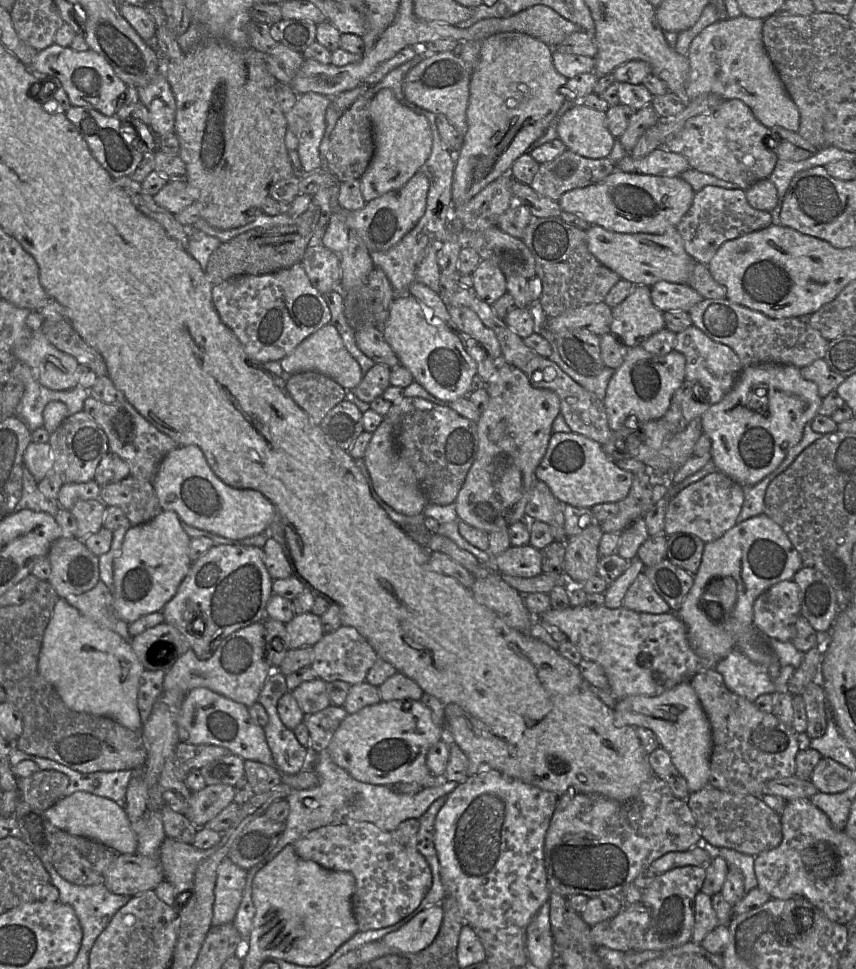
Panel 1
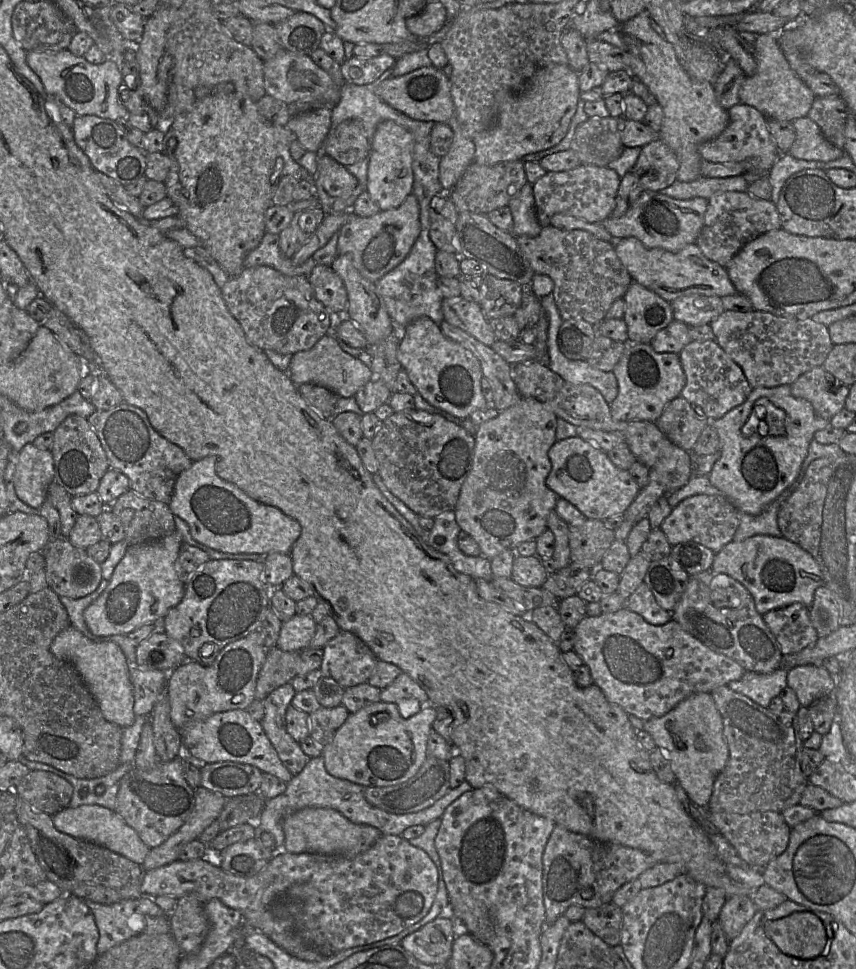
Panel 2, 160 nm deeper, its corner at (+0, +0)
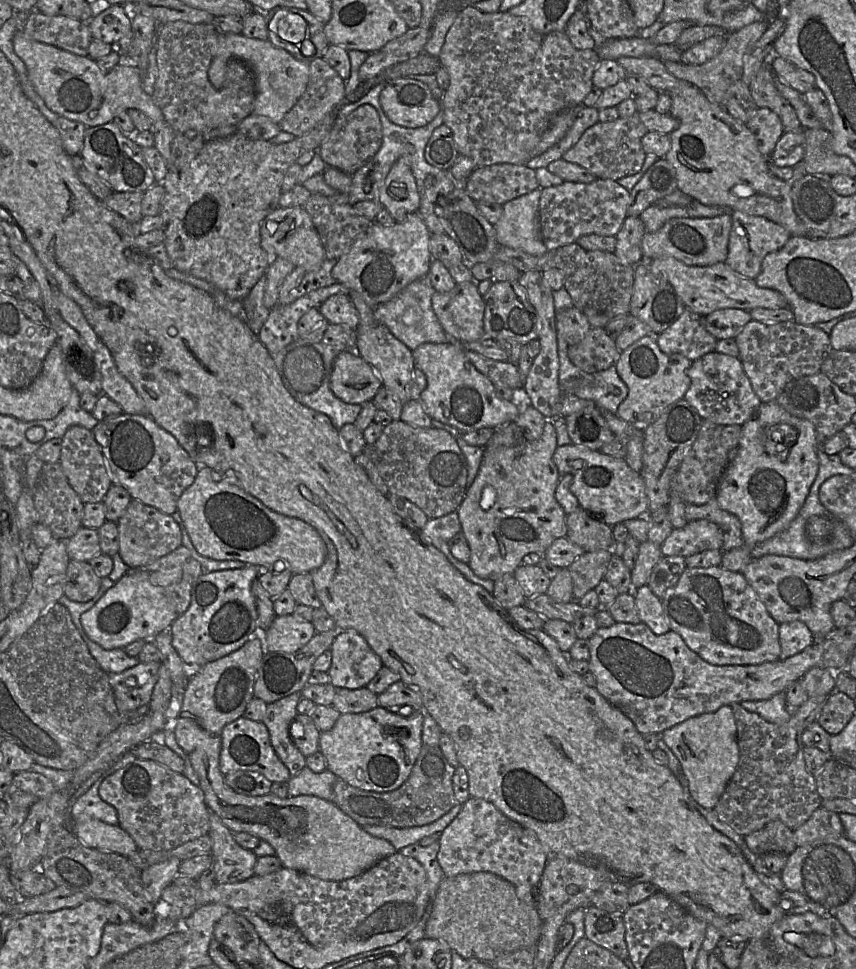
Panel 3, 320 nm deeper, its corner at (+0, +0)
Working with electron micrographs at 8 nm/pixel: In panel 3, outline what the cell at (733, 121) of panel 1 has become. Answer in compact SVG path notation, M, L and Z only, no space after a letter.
M757 108L746 126L754 135L760 153L768 158L785 133L779 116L767 108Z

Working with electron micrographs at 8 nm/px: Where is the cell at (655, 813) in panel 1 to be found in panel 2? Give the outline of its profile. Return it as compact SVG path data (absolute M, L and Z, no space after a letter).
M556 824L543 853L545 924L554 923L571 905L586 909L609 903L620 887L656 863L650 854L640 849L601 842Z

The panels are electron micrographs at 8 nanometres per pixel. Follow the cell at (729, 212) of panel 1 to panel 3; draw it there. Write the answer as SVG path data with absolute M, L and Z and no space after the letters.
M730 211L730 215L732 228L725 264L741 275L755 279L761 272L764 258L769 253L780 250L787 243L791 234L781 225L761 216L750 215L742 211Z

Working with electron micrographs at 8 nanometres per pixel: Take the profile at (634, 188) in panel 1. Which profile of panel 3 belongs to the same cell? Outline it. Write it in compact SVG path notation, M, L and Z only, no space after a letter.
M730 213L711 218L672 218L654 233L645 233L642 252L645 261L672 257L690 266L725 263L732 228Z

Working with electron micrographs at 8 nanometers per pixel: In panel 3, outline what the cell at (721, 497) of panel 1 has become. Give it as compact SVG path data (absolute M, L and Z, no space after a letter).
M693 520L683 528L674 528L661 545L663 556L684 558L708 550L721 550L724 534L721 528L708 520Z

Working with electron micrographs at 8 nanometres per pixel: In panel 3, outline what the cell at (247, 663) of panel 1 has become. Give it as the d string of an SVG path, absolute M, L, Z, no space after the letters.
M257 626L256 637L251 637L239 649L216 661L189 670L181 709L175 722L172 723L176 741L188 755L199 777L199 787L204 793L209 810L216 814L233 833L247 832L268 842L274 848L282 867L329 881L341 881L358 876L383 858L395 853L394 846L386 839L369 834L332 801L311 795L279 798L269 793L263 796L246 796L236 793L225 783L225 775L222 774L219 764L222 730L228 723L242 717L248 703L255 697L254 683L264 655L264 633L265 630Z

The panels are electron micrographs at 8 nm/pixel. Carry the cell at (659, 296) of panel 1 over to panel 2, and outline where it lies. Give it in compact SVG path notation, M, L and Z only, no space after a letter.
M694 294L675 299L671 304L674 320L689 327L710 325L711 321L725 311L721 298Z

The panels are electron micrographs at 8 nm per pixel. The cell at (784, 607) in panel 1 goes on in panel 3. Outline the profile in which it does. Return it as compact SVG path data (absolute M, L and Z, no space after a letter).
M796 620L779 625L779 641L779 659L786 659L810 646L814 635L805 623Z

